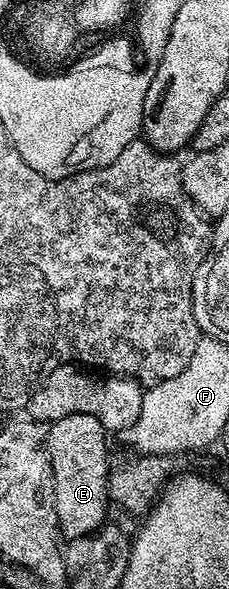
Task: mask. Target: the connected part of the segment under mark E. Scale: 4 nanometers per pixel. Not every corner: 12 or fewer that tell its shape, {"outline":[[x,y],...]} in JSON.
{"outline":[[100,418],[48,428],[65,540],[105,526],[108,439]]}

